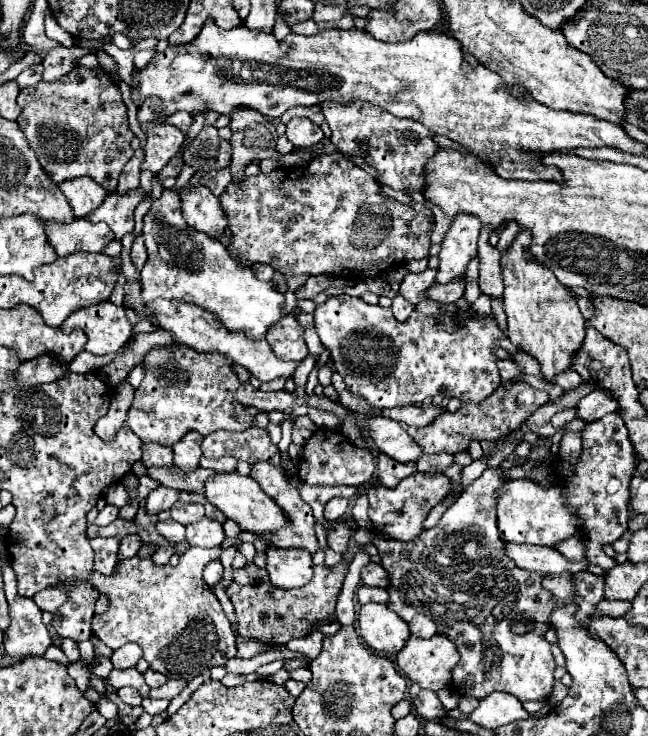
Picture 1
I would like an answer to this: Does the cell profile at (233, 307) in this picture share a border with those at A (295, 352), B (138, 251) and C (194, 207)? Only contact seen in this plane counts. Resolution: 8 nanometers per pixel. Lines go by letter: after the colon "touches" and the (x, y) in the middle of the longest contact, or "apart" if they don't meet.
A: touches (275, 323)
B: touches (146, 252)
C: touches (194, 227)

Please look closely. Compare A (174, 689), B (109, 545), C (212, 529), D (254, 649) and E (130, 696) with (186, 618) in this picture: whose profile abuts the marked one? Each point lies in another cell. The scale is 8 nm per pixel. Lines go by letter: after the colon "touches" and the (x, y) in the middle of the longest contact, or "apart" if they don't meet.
A: touches (178, 678)
B: touches (108, 573)
C: touches (204, 547)
D: touches (235, 642)
E: apart

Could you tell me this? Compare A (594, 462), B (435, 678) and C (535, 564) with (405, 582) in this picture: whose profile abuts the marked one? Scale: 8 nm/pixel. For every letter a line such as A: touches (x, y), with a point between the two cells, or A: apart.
A: touches (496, 511)
B: touches (452, 642)
C: touches (518, 565)

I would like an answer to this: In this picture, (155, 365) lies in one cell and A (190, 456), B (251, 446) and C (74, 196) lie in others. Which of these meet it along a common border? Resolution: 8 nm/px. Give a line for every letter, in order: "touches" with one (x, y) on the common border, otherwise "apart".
A: touches (187, 433)
B: touches (227, 431)
C: apart

